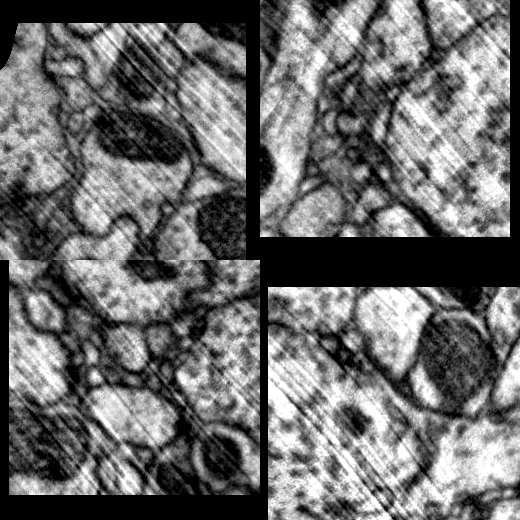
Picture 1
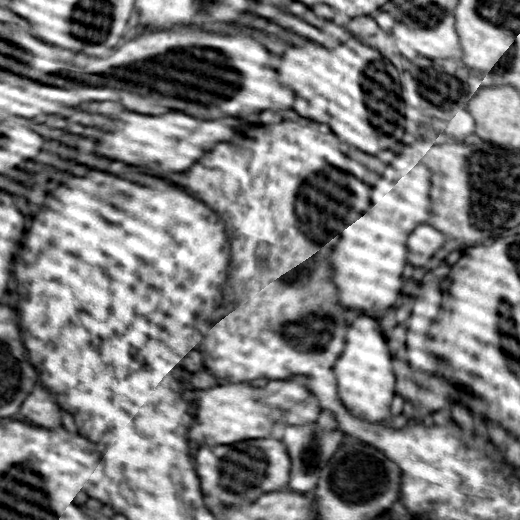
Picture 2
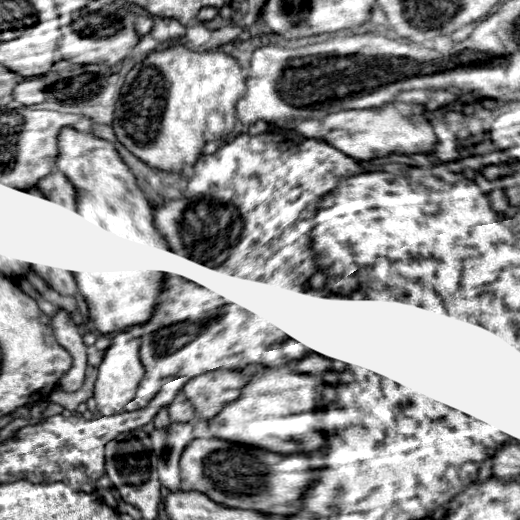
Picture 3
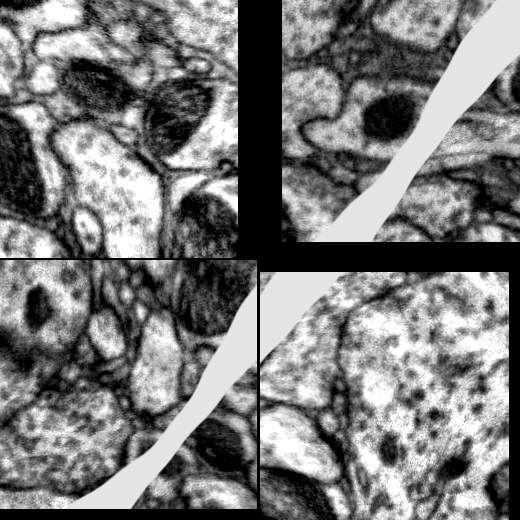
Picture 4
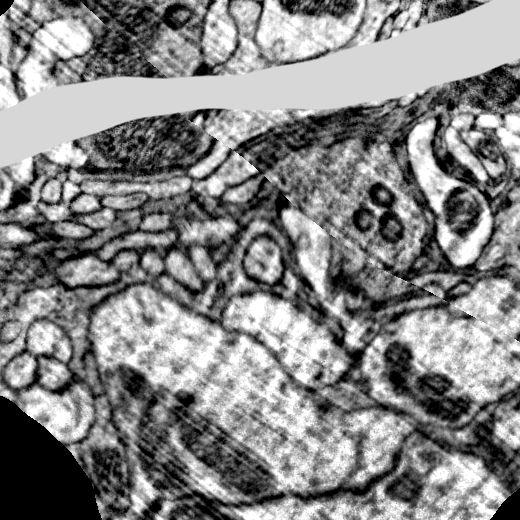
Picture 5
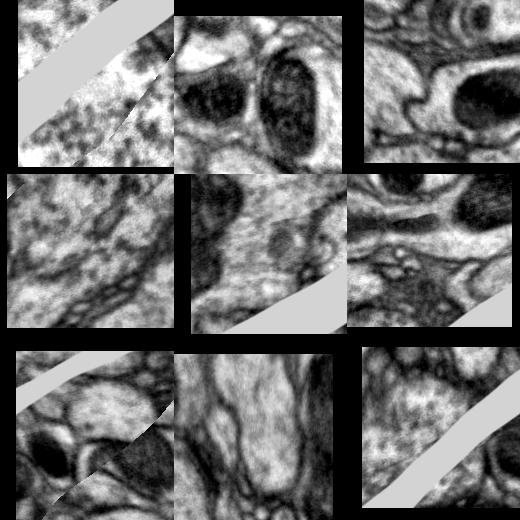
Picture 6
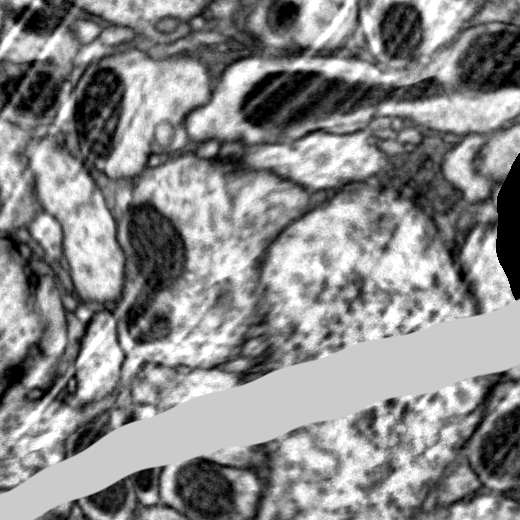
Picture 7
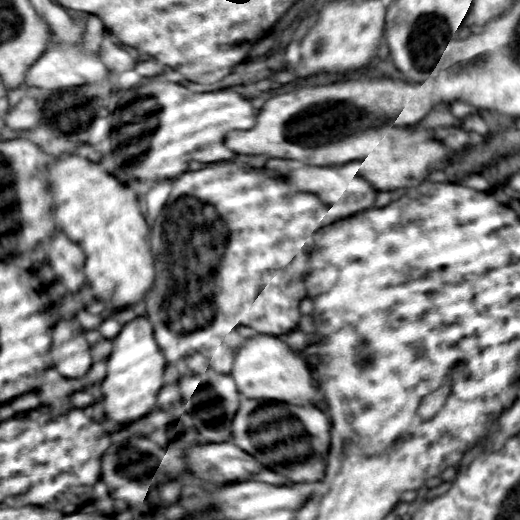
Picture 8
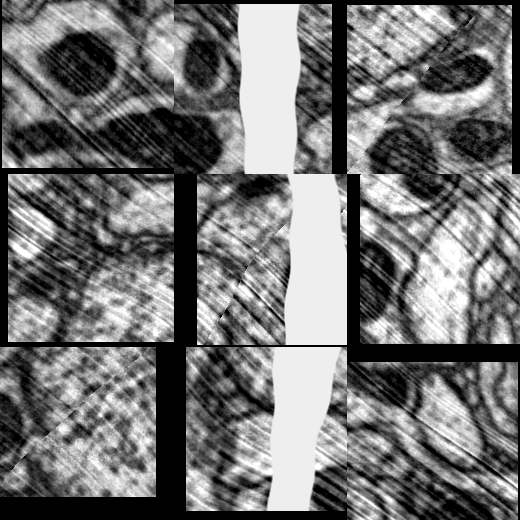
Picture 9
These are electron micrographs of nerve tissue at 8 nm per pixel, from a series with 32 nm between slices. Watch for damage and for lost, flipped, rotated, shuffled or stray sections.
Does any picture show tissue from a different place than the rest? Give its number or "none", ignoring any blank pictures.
5

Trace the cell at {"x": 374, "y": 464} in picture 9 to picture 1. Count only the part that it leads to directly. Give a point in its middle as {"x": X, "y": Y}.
{"x": 107, "y": 473}

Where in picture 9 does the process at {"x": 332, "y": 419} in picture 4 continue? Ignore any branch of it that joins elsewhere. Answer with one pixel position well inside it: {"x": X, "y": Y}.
{"x": 236, "y": 406}

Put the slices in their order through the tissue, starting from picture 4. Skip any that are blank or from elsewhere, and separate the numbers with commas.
4, 1, 8, 6, 7, 2, 3, 9

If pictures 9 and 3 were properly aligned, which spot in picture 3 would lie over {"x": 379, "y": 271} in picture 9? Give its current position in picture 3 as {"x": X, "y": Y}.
{"x": 198, "y": 230}

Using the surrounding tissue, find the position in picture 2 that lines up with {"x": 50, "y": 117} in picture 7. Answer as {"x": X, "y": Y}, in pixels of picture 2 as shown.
{"x": 426, "y": 107}

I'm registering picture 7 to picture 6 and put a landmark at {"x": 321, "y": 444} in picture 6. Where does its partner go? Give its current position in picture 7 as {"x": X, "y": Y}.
{"x": 140, "y": 269}

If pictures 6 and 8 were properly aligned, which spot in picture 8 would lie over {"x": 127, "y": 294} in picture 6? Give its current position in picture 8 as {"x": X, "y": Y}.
{"x": 444, "y": 488}

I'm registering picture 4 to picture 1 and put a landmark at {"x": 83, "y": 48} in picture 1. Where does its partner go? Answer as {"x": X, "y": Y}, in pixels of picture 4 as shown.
{"x": 94, "y": 25}

